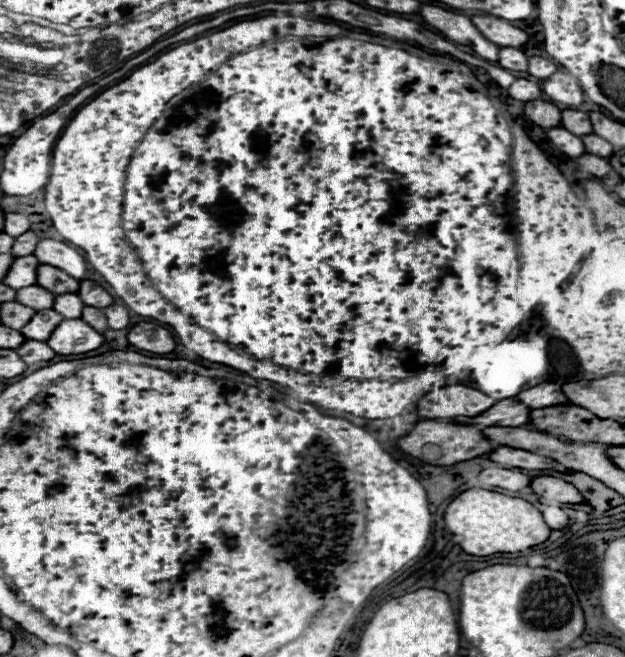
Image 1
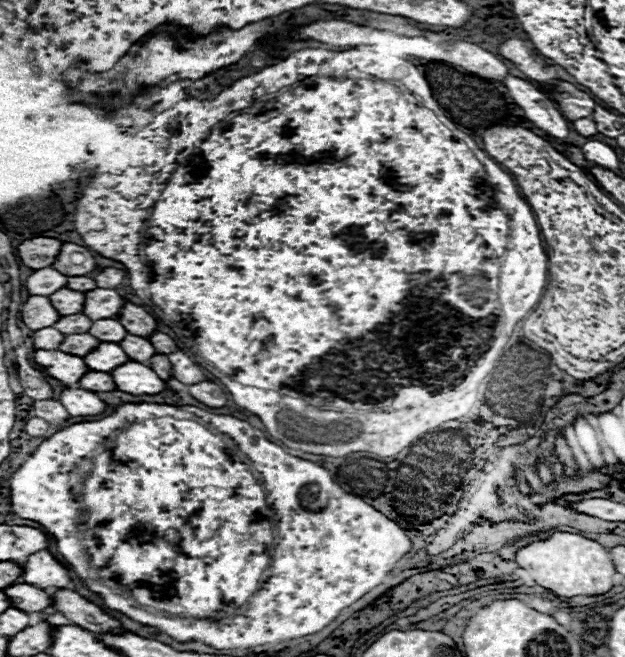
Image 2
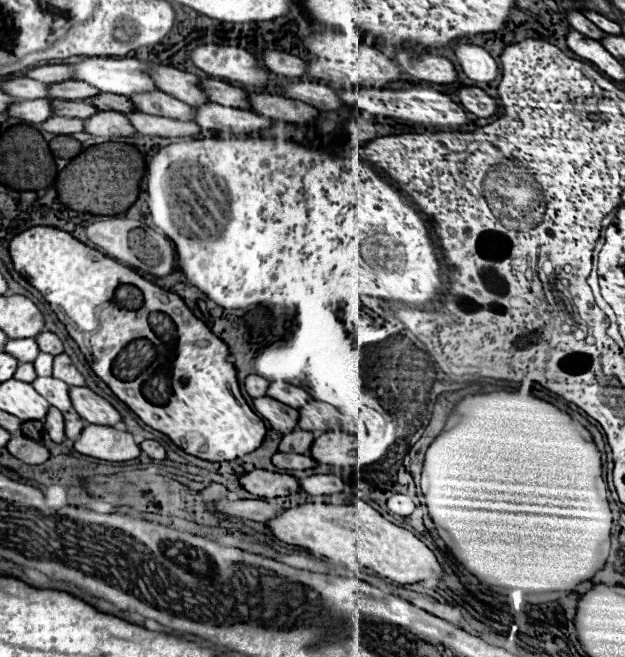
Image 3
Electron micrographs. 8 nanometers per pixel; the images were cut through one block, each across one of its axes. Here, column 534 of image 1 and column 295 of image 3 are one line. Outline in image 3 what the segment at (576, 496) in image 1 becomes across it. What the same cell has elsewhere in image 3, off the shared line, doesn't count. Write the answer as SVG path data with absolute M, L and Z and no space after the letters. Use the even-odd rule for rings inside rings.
M254 470L240 478L240 484L256 496L262 498L276 498L276 496L290 496L300 492L300 482L288 474L276 474L268 470Z

